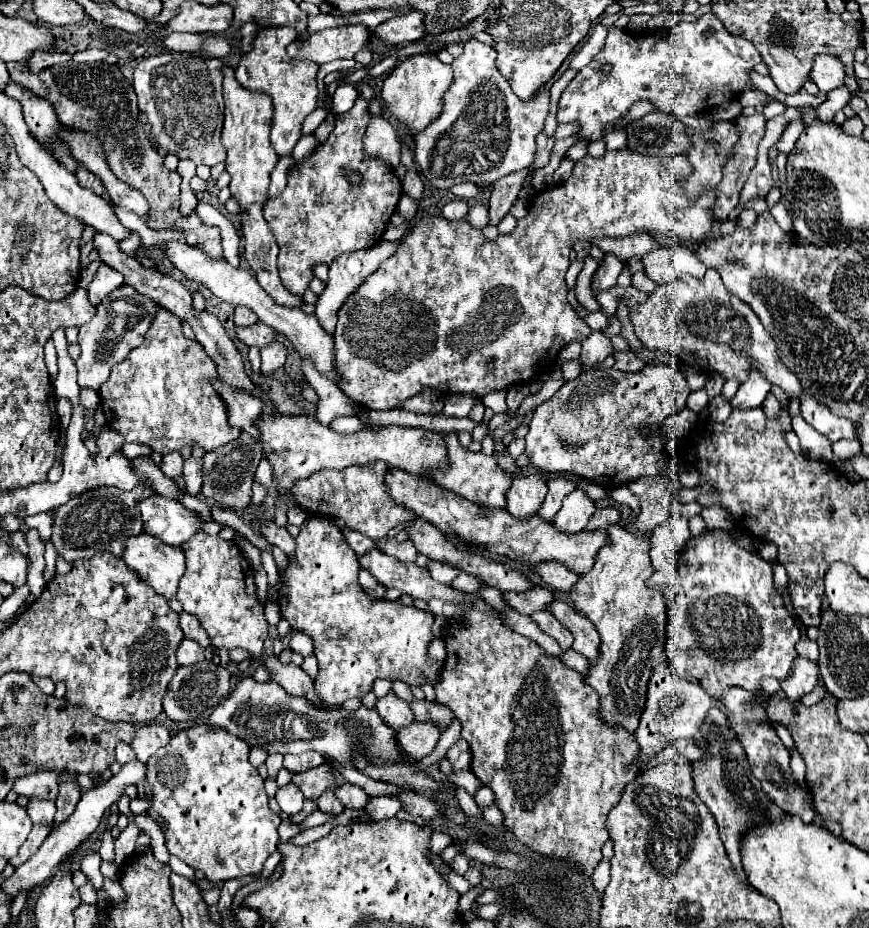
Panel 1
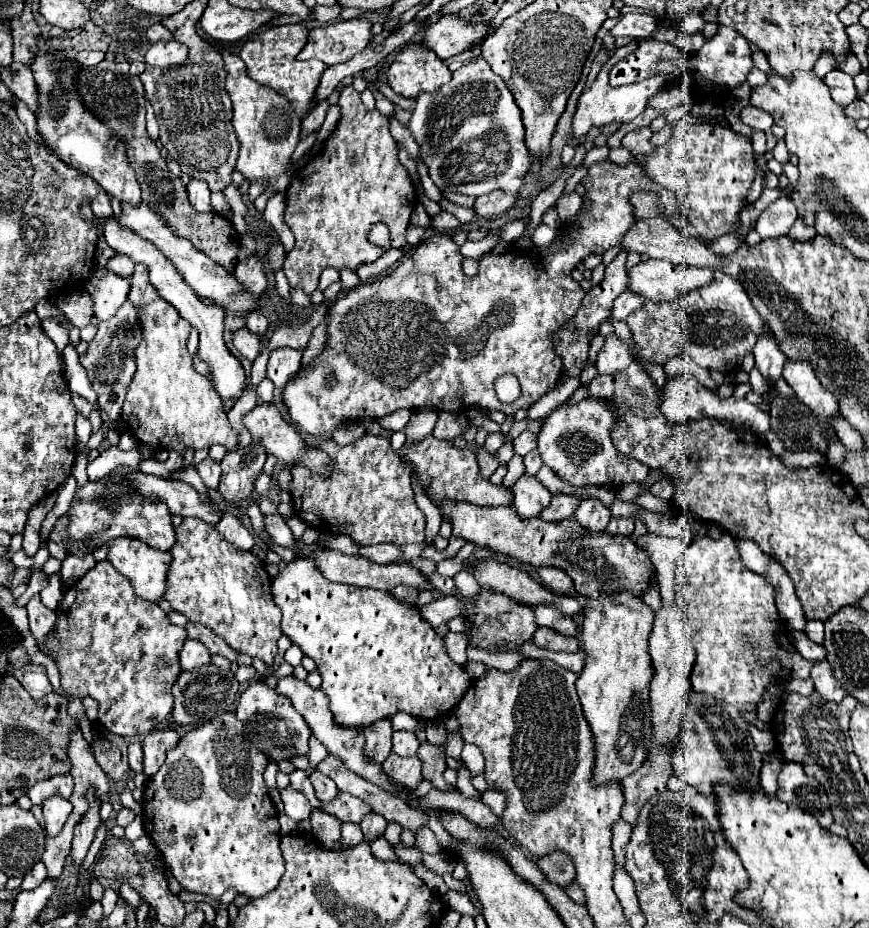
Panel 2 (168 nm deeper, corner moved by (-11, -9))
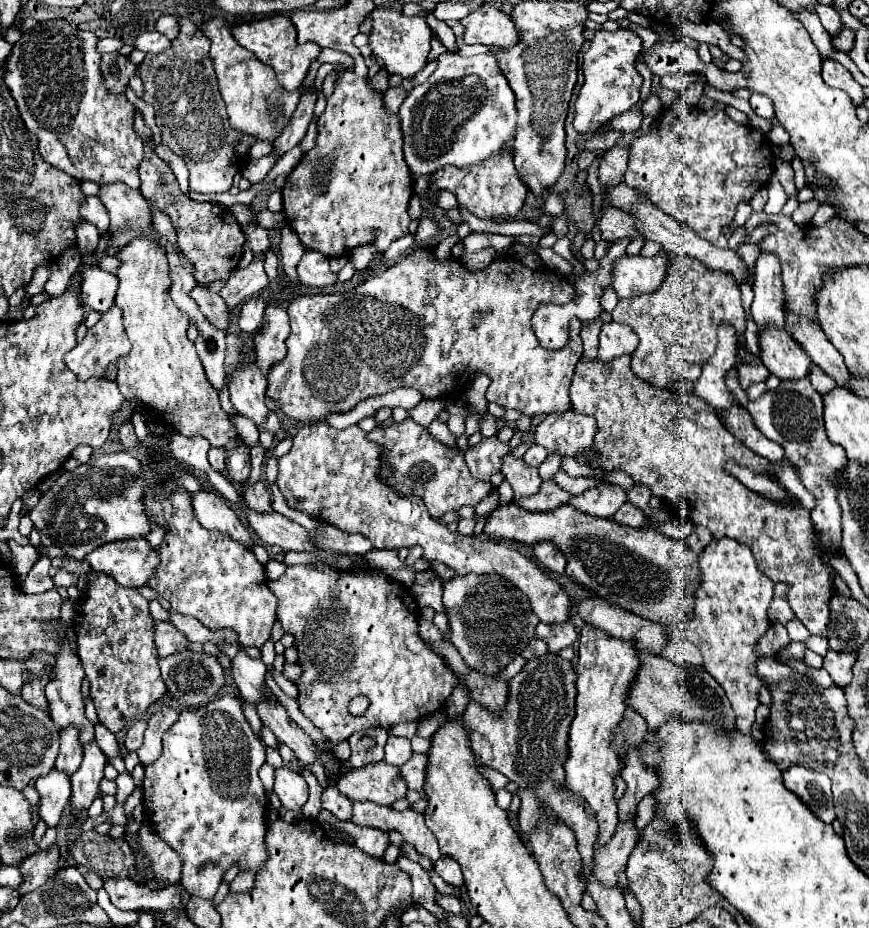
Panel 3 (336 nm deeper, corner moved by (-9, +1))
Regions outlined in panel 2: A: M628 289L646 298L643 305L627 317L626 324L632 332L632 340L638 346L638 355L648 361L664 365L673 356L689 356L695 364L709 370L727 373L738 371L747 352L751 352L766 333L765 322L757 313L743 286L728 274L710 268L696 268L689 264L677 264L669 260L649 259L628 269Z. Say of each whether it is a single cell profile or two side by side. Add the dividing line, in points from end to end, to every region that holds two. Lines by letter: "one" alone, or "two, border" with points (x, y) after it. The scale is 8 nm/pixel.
A: two, border (714, 271), (708, 285), (686, 289), (670, 300), (646, 299)

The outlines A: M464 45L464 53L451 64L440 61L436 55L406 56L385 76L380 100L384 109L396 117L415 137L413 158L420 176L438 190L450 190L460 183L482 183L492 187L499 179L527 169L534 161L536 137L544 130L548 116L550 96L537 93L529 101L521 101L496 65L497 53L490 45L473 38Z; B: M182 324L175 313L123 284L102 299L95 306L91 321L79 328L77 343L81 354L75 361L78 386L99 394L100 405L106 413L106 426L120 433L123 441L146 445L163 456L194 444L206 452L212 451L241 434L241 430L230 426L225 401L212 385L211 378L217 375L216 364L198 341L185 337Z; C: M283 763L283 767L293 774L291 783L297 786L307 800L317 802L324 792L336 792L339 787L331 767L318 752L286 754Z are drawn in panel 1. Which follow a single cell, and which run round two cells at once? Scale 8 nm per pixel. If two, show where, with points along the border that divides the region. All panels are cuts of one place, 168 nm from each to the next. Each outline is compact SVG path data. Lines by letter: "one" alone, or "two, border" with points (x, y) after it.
A: two, border (451, 64), (451, 83), (441, 97), (441, 111), (414, 135)
B: two, border (157, 306), (141, 343), (110, 370), (109, 376), (101, 384), (99, 393)
C: two, border (324, 763), (308, 769), (293, 774)

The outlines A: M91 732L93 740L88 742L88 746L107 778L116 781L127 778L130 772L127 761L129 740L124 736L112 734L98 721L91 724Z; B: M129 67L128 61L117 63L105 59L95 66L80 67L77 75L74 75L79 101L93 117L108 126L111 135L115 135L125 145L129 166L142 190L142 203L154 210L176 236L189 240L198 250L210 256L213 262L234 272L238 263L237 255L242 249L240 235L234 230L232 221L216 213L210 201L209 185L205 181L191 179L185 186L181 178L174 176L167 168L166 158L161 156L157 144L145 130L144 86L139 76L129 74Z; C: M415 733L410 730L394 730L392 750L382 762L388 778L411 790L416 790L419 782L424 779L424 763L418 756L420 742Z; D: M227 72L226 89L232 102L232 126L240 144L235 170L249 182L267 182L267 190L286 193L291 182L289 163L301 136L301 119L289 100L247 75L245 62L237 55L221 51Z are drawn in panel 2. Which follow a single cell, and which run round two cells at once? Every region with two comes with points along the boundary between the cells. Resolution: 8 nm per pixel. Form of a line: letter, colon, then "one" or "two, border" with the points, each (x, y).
A: one
B: two, border (186, 186), (188, 201), (198, 211), (215, 213)
C: two, border (392, 748), (401, 755), (417, 755)
D: one

